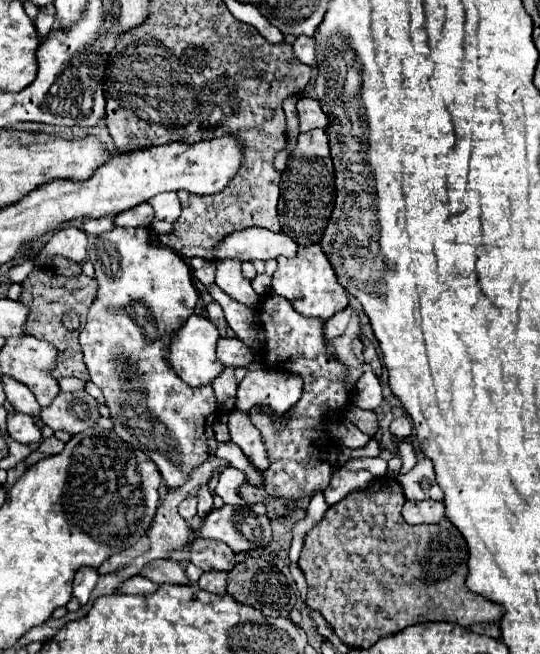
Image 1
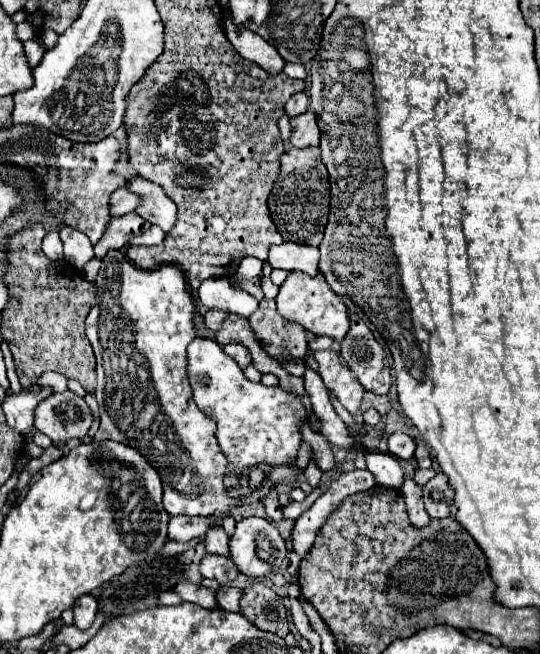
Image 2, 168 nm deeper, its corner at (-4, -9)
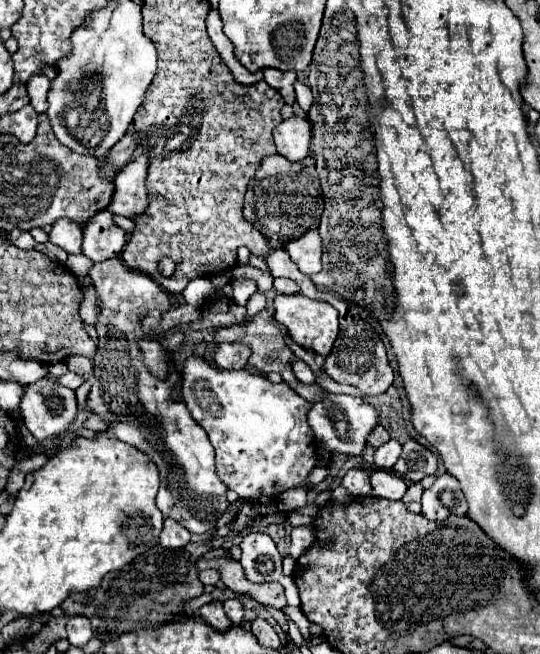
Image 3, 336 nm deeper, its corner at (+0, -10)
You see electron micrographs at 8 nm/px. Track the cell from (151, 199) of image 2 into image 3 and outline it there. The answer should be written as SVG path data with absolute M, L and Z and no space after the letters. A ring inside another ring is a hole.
M139 154L135 160L123 166L121 174L115 180L115 194L109 206L113 214L135 218L147 208L147 188L145 188L147 168L149 158L145 154Z

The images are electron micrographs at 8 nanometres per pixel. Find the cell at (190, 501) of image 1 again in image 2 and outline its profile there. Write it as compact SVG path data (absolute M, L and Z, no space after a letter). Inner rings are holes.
M171 517L169 519L169 539L173 541L191 541L203 537L211 525L217 525L219 517Z

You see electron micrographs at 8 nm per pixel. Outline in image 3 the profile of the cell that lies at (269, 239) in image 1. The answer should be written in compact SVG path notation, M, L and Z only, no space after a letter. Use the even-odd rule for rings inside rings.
M309 230L299 240L293 240L285 246L291 260L299 266L299 270L307 276L321 270L321 254L323 254L323 242L319 236L319 230Z

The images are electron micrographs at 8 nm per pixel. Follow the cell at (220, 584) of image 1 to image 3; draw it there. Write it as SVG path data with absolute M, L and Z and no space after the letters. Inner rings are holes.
M233 598L233 600L225 600L223 606L225 606L225 614L231 618L231 622L233 622L235 626L243 624L243 616L245 616L245 612L243 612L243 604L241 604L237 598Z

